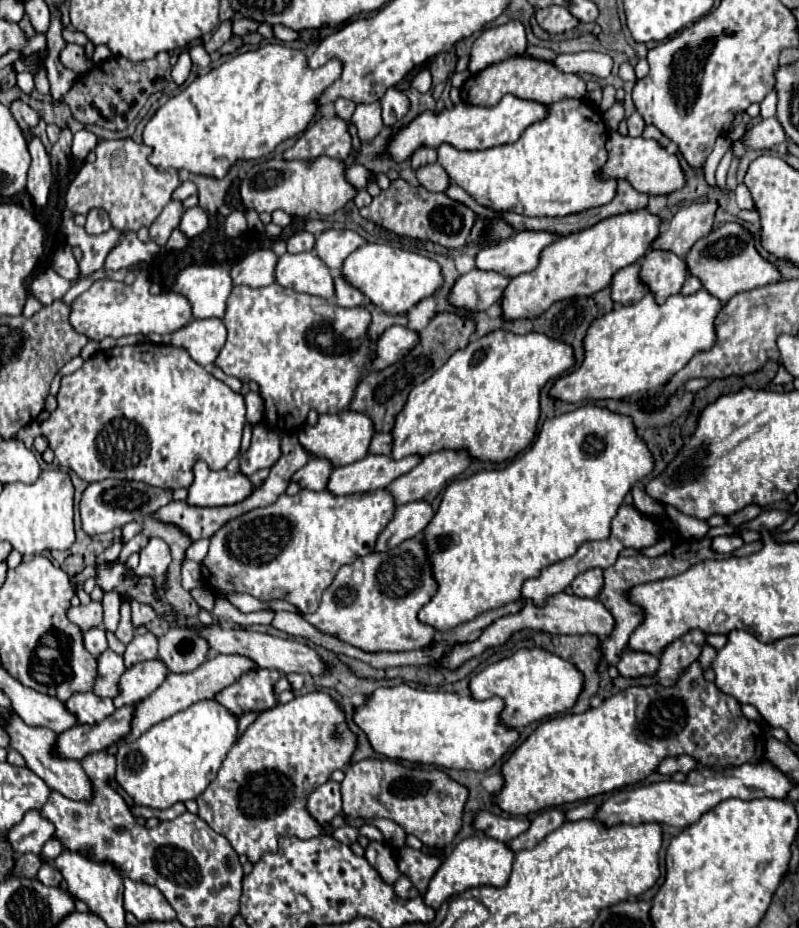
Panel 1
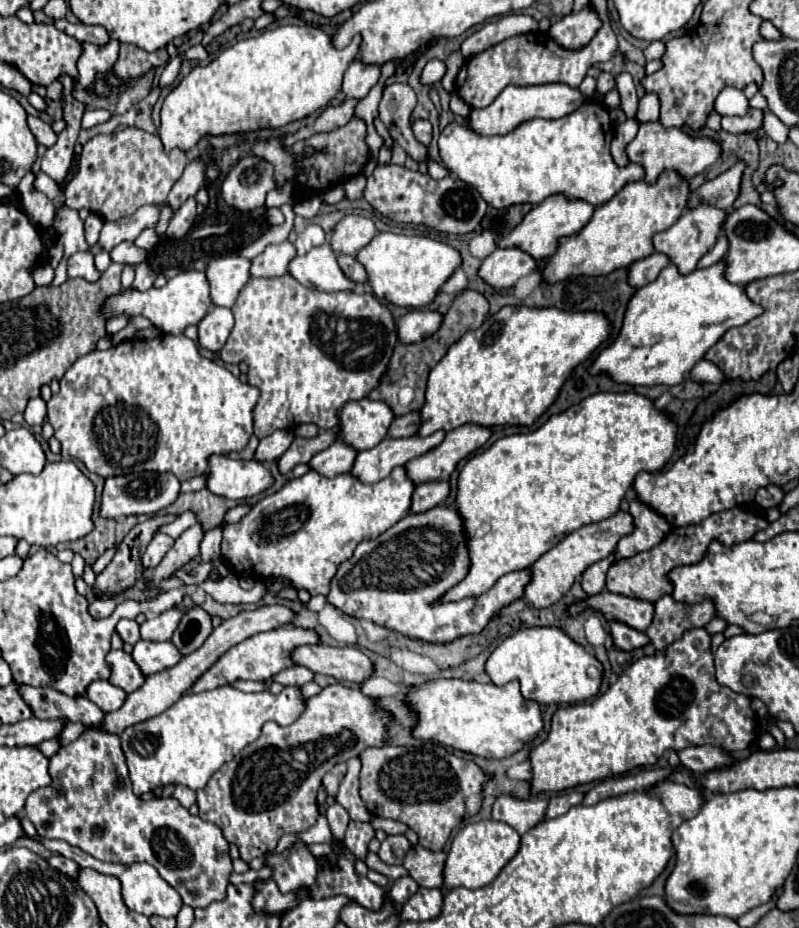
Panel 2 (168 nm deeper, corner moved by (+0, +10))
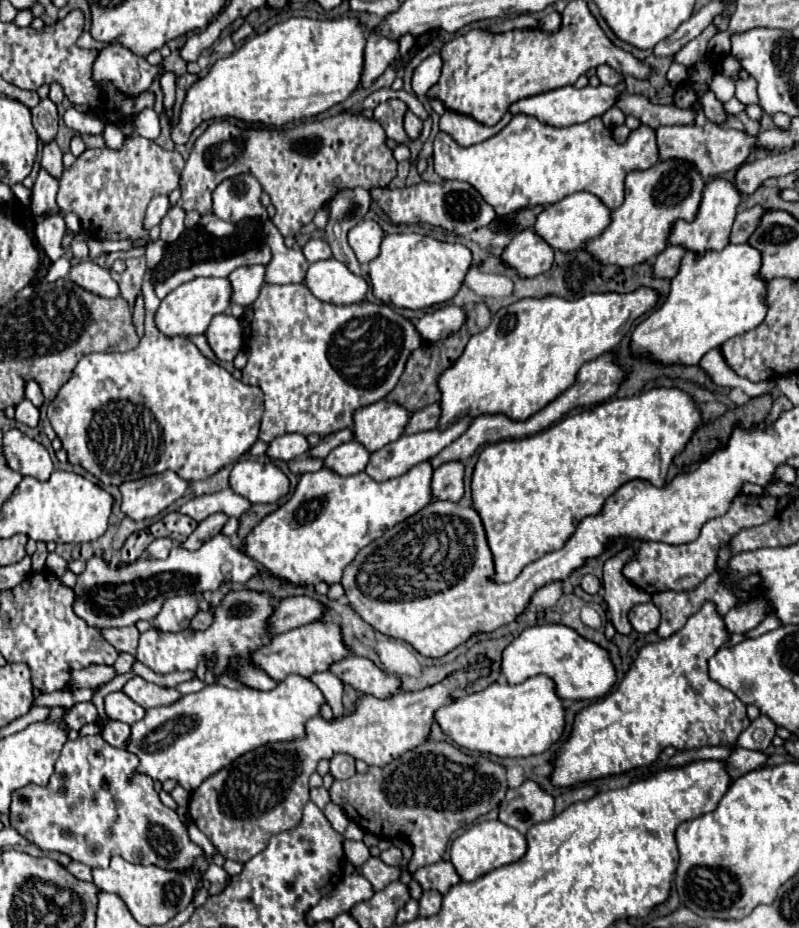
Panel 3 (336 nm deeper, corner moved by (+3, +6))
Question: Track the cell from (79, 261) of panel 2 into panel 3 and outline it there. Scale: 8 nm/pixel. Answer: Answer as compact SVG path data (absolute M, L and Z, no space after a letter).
M90 260L78 262L76 266L70 268L70 278L84 290L98 294L102 298L120 296L120 288L118 288L116 280L110 276L110 272L106 268L98 266L96 262L90 262Z

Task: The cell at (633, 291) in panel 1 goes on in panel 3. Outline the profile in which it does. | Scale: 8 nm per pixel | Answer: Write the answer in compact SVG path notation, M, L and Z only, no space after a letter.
M668 246L658 258L654 260L654 274L660 278L674 278L680 270L680 262L686 254L684 246Z

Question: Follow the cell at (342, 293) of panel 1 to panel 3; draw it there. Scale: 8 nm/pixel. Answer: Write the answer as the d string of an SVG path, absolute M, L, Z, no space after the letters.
M352 188L352 190L340 190L328 204L328 224L326 224L326 240L332 248L332 254L336 260L344 262L350 272L360 274L360 264L356 260L356 254L348 246L348 230L354 228L364 220L372 204L370 190L364 188Z

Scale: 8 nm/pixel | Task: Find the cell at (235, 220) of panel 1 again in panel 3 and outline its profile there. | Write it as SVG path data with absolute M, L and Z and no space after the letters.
M162 240L146 248L148 272L142 284L146 316L140 344L128 352L94 352L84 356L76 364L72 380L60 388L58 396L48 406L48 420L66 448L70 464L80 464L106 486L120 486L122 482L146 478L164 470L172 470L190 482L206 480L220 468L240 460L258 440L264 412L262 390L236 380L220 364L208 360L188 338L168 338L154 326L154 310L160 306L160 298L154 294L150 272L162 260L164 250L166 244Z

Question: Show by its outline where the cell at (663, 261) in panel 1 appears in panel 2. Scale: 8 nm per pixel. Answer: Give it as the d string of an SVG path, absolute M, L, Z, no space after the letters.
M705 204L697 206L693 210L687 210L669 230L663 230L663 232L659 232L659 234L653 236L655 252L665 254L671 260L671 264L677 266L677 270L681 274L691 274L695 270L699 258L703 254L707 254L715 246L715 242L719 238L719 228L721 228L725 216L727 214L723 210L711 208L711 206L705 206Z

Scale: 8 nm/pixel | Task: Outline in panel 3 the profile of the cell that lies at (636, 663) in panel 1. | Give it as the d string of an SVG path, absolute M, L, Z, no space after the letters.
M626 548L604 564L604 600L612 614L612 624L620 634L630 634L632 630L628 622L630 608L642 602L650 602L650 594L638 590L622 576L622 566L634 554L636 554L636 548Z

